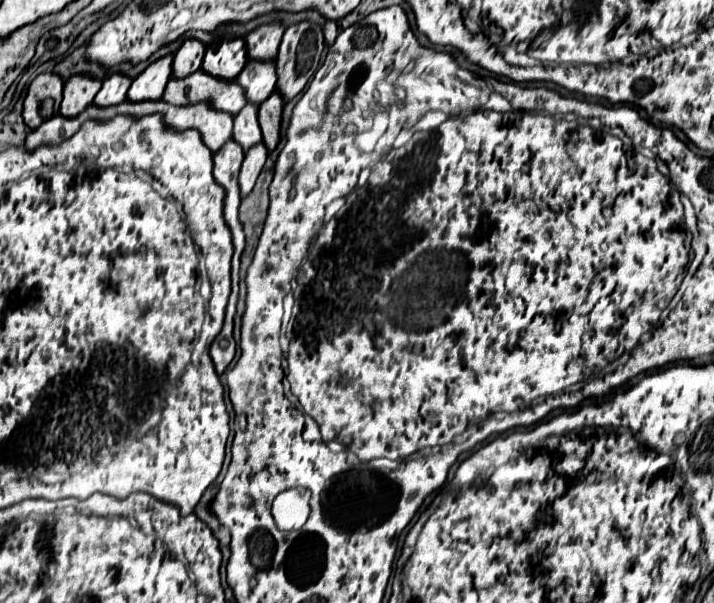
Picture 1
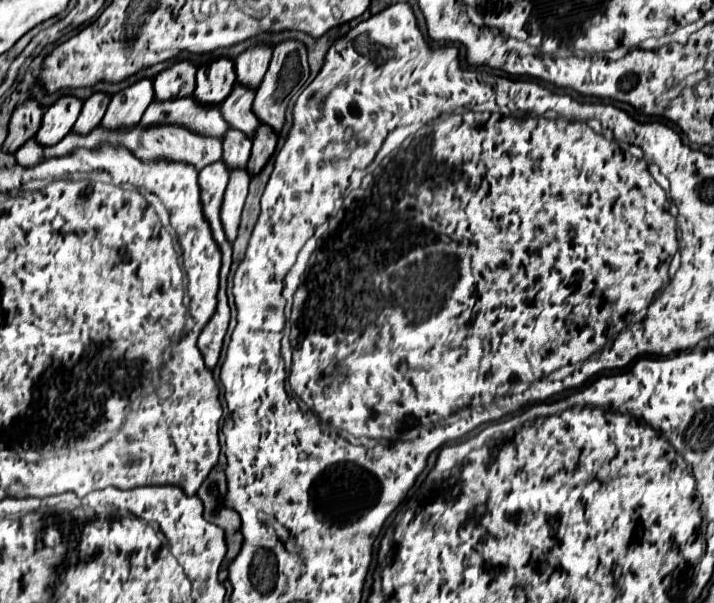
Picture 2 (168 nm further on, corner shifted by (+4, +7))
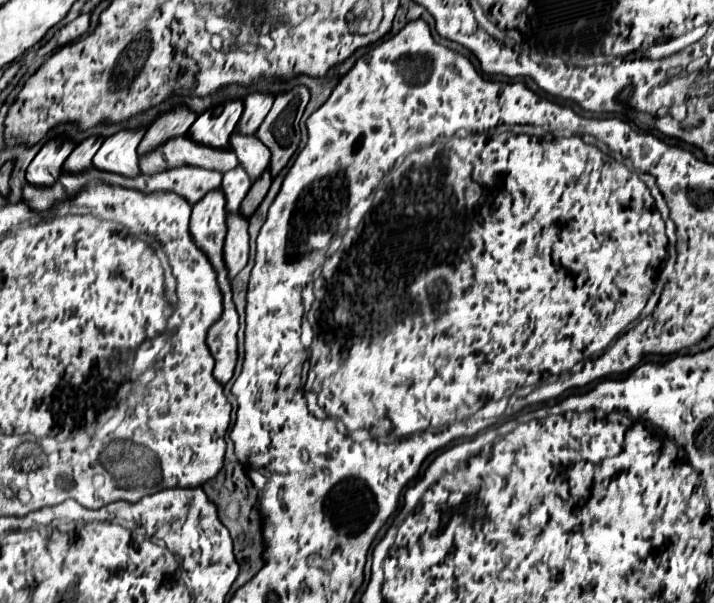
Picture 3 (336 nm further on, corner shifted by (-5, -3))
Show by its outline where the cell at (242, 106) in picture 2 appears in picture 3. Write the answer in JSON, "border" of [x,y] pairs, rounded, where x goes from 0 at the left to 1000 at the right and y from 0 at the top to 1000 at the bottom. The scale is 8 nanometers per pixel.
{"border":[[[325,222],[325,249],[333,259],[333,272],[345,282],[350,299],[361,299],[364,289],[375,279],[378,249],[361,229],[336,229],[336,222]]]}

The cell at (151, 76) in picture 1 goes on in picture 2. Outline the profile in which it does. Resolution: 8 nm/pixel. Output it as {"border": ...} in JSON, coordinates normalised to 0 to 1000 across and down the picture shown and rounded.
{"border":[[[197,129],[189,139],[178,143],[175,149],[164,153],[144,192],[141,206],[150,206],[153,212],[169,212],[178,206],[192,206],[211,172],[217,153],[214,153],[214,133]]]}

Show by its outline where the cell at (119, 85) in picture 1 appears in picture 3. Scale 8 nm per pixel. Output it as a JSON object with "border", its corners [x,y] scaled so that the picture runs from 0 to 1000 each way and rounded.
{"border":[[[120,229],[118,235],[112,235],[104,249],[101,249],[101,255],[92,262],[92,269],[90,269],[90,285],[95,285],[95,289],[112,289],[112,285],[118,285],[118,282],[123,282],[126,279],[126,272],[129,272],[129,262],[132,262],[132,255],[137,252],[137,245],[143,242],[143,229]]]}

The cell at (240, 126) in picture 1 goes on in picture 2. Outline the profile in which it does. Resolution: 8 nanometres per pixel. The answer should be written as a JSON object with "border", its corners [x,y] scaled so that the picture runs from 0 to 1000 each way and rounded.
{"border":[[[321,212],[312,229],[312,269],[321,279],[338,279],[352,255],[352,229],[329,212]]]}

